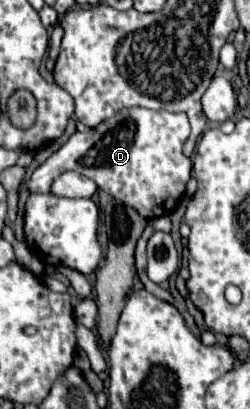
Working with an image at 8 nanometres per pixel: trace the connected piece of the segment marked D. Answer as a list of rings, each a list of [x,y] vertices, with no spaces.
[[[142,107],[122,109],[116,117],[100,123],[96,129],[74,133],[32,173],[28,187],[32,193],[48,193],[56,177],[66,171],[78,171],[114,199],[134,207],[146,219],[170,215],[192,175],[192,161],[182,153],[188,135],[190,123],[184,113]]]

